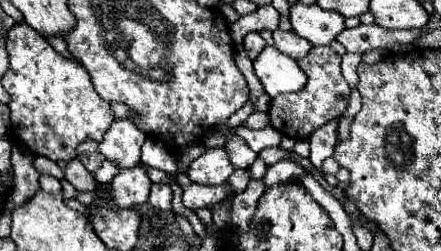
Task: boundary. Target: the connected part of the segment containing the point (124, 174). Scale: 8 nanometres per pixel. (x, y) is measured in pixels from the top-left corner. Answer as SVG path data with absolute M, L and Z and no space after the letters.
M143 164L121 170L111 180L111 196L117 208L131 208L145 204L149 198L149 190L151 190L151 180L147 178L147 166Z

